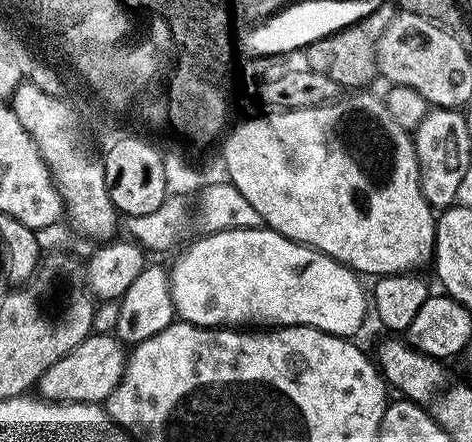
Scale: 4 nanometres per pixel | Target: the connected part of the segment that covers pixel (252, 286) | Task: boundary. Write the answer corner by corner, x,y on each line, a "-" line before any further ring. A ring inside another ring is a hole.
264,227
262,229
229,229
225,232
205,235
202,241
197,241
189,249
189,254
181,261
177,273
172,278
173,302
177,308
177,316
184,324
198,325
200,329
232,329
234,331
244,330
246,327
280,327
291,329
298,325
308,329
318,329
324,333
330,333
332,337
343,337
353,339
353,336
365,325
365,316
370,316
371,301
365,298
365,289
361,286
362,278
353,270
341,265
335,259
331,259
326,253
319,253
309,245
300,245
284,237
282,233

